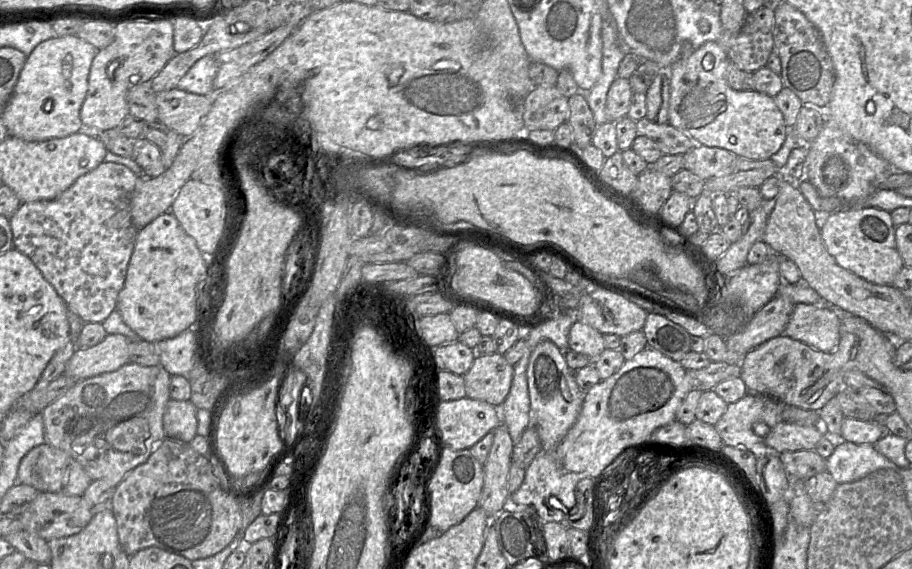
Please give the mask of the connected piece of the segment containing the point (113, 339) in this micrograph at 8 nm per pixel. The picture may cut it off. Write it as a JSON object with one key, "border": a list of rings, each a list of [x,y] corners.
{"border":[[[107,334],[97,345],[77,348],[63,374],[75,382],[118,370],[129,363],[130,340],[122,334]]]}

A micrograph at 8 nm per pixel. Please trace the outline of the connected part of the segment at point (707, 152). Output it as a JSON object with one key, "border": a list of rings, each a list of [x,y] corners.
{"border":[[[696,144],[684,155],[684,168],[703,180],[720,176],[738,156],[726,149]]]}

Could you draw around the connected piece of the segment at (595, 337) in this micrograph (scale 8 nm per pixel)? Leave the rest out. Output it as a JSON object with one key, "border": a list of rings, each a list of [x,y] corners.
{"border":[[[575,320],[568,334],[568,349],[596,359],[605,349],[603,335],[589,325]]]}

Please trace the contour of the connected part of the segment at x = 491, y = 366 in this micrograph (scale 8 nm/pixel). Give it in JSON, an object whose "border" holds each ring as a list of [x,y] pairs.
{"border":[[[495,352],[490,355],[476,355],[472,366],[463,376],[466,397],[500,408],[510,391],[513,376],[514,367],[506,361],[502,354]]]}

